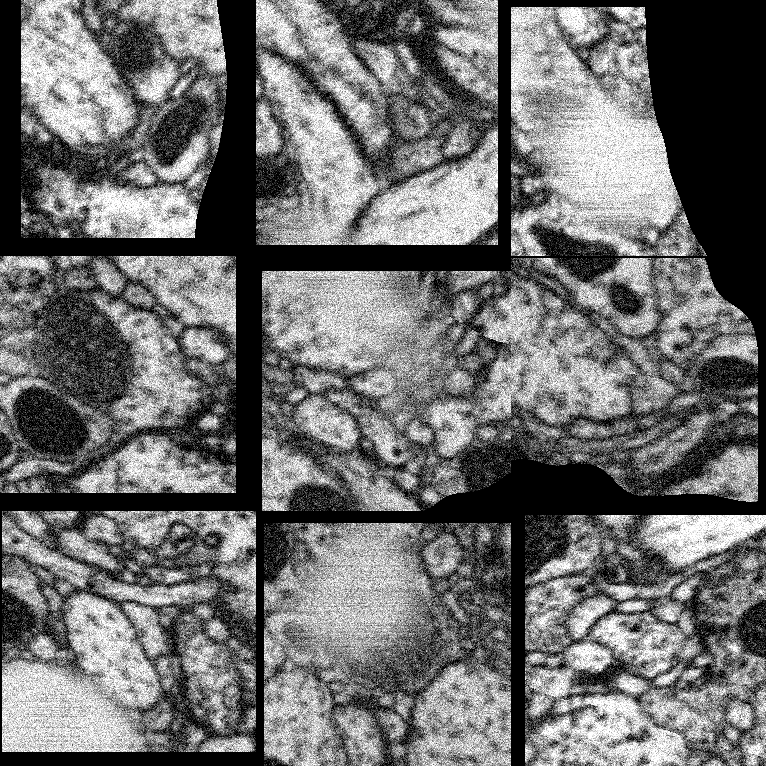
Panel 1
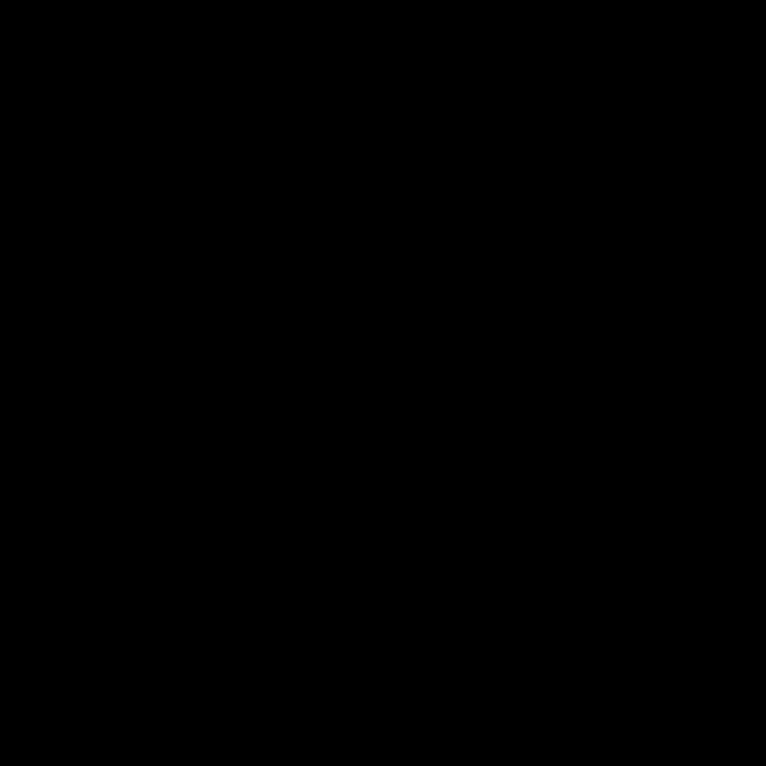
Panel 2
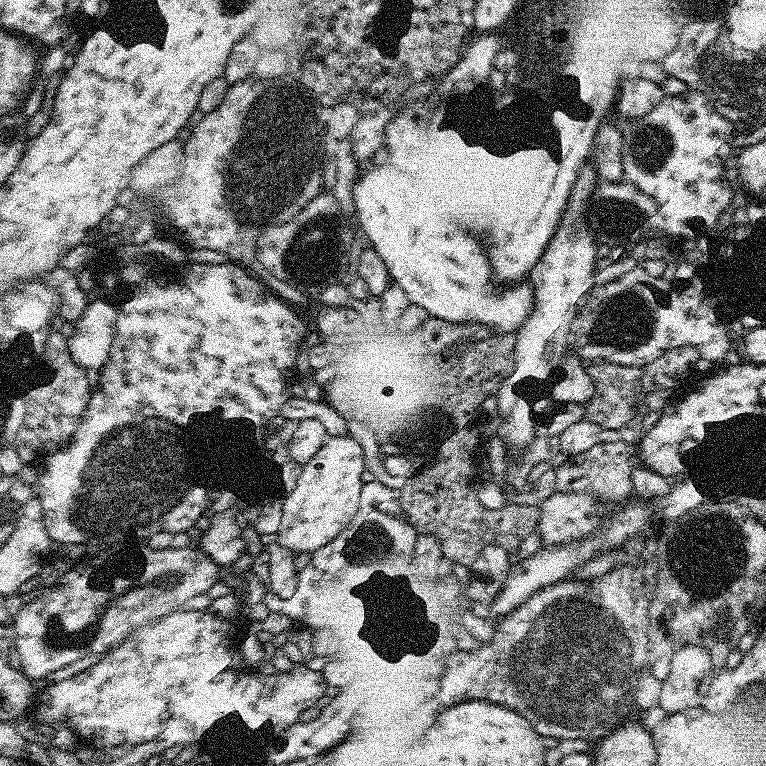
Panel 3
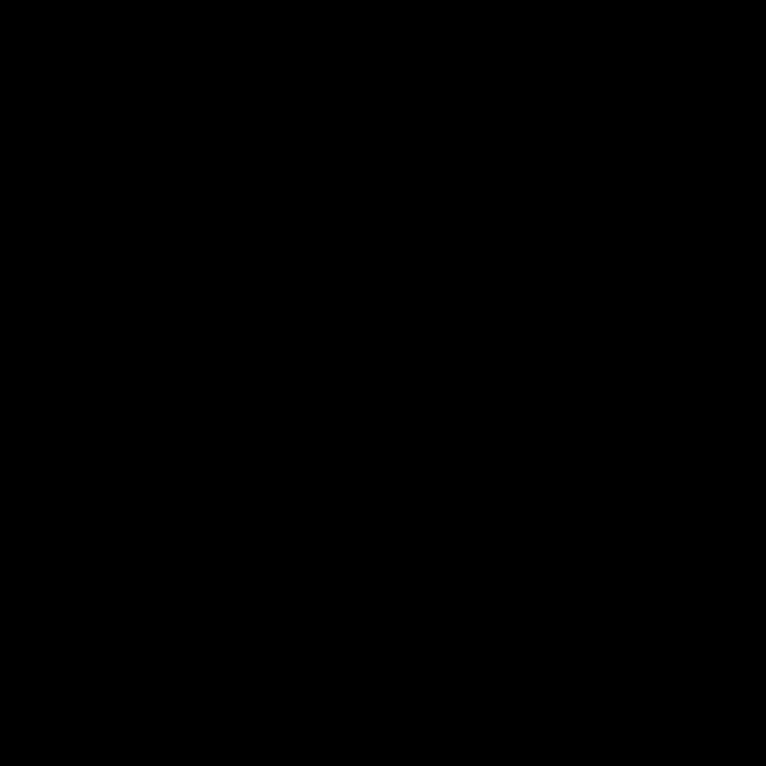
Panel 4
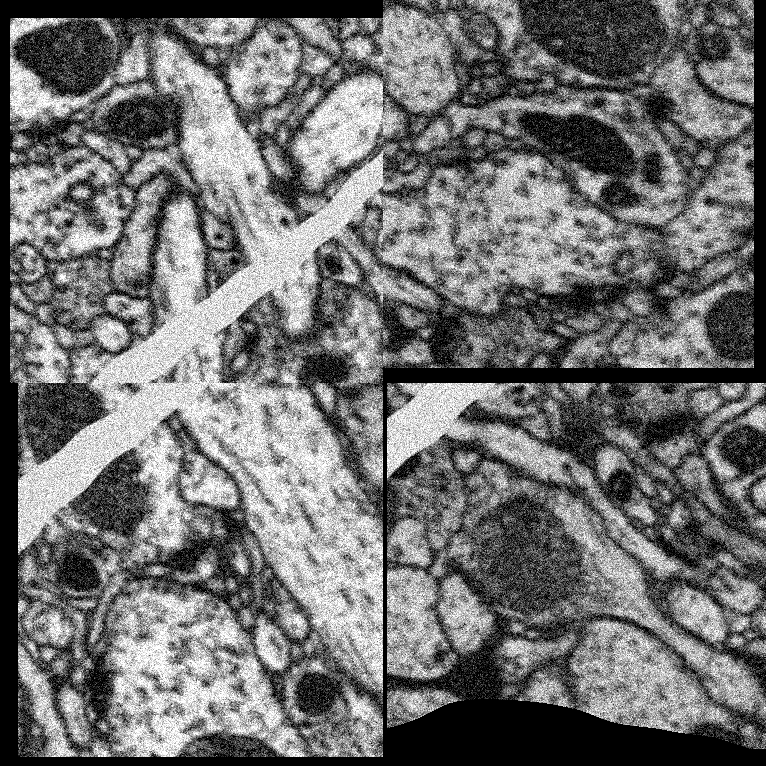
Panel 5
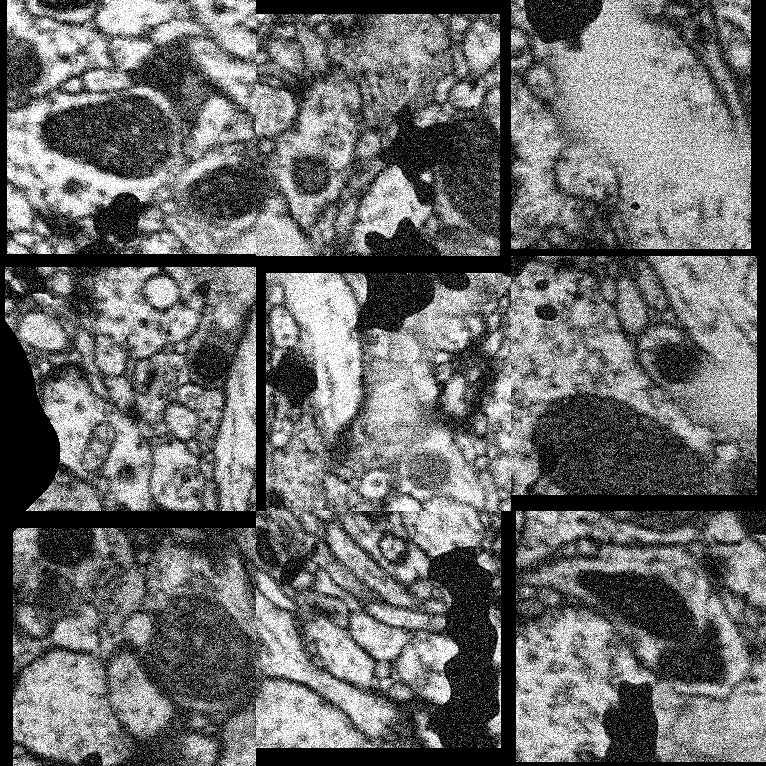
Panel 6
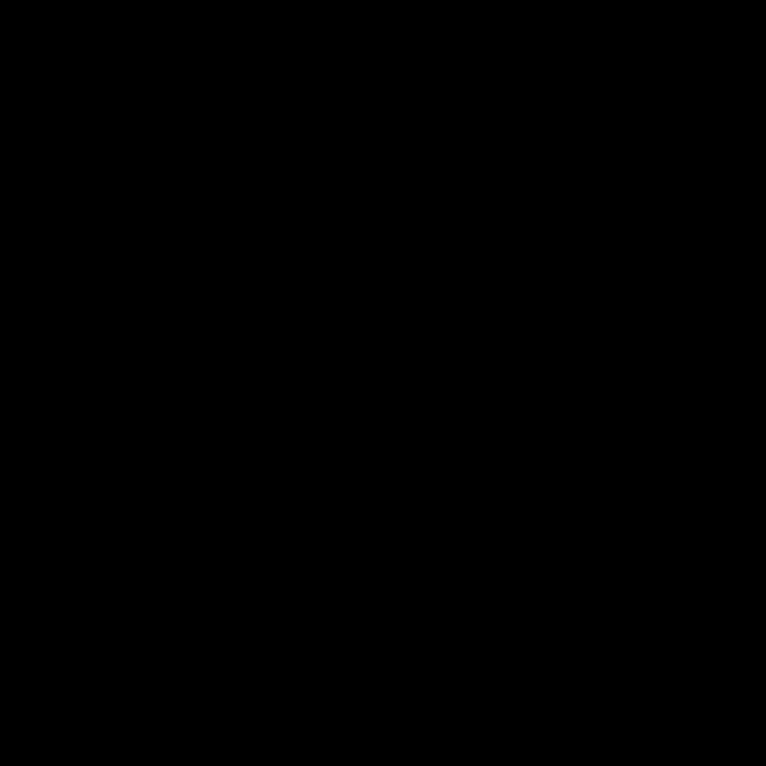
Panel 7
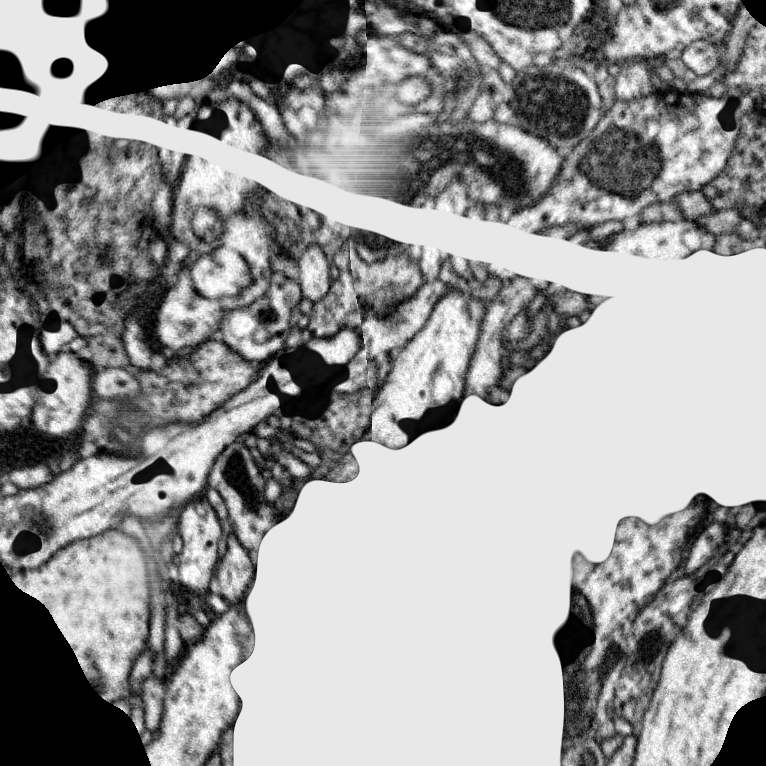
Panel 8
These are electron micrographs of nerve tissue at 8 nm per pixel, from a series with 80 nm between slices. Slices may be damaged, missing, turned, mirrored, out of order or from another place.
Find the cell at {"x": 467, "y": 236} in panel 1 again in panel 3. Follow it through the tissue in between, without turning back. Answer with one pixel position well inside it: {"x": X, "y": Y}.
{"x": 437, "y": 267}

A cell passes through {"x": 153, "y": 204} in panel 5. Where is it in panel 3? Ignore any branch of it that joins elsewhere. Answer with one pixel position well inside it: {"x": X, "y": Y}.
{"x": 572, "y": 386}

